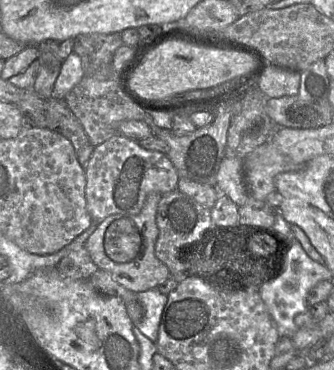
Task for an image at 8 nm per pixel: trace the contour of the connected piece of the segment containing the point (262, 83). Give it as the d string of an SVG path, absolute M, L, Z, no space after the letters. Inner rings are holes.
M268 64L258 82L258 89L267 98L295 96L299 89L300 73Z

